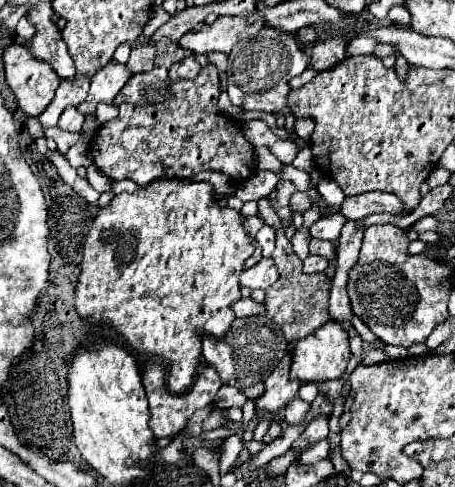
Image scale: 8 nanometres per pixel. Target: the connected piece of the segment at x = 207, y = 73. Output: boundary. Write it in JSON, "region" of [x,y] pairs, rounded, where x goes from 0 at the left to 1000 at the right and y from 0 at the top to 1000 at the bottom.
{"region":[[[457,129],[426,162],[374,170],[374,203],[352,220],[264,216],[264,236],[220,257],[198,294],[211,347],[242,372],[286,368],[303,380],[360,363],[422,363],[440,351],[479,351],[519,376],[541,372],[558,351],[558,302],[527,273],[523,248],[479,232],[479,195],[479,146]]]}

